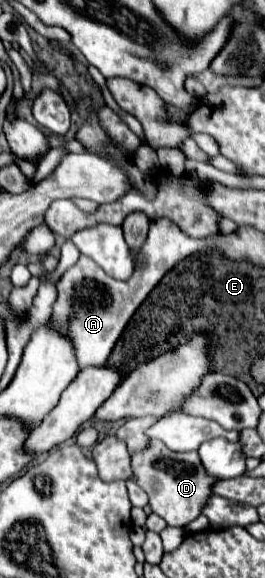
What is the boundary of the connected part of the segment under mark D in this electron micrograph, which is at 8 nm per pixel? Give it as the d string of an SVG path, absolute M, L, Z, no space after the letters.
M152 440L144 450L132 456L132 470L138 478L138 486L150 498L152 512L164 518L168 526L180 528L188 526L194 518L200 516L200 510L212 496L212 486L218 482L218 478L204 470L198 452L172 452L158 440Z

